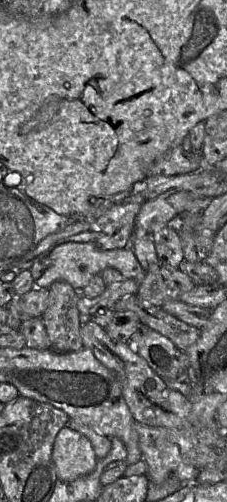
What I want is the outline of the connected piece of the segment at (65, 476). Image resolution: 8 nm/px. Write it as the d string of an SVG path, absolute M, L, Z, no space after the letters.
M68 426L56 436L52 458L58 479L66 482L92 473L98 461L89 439Z

